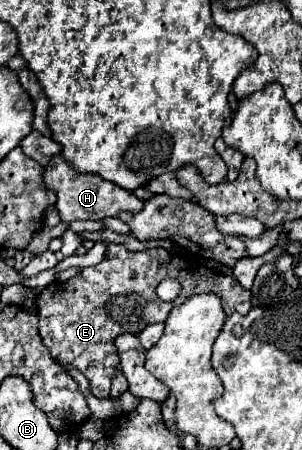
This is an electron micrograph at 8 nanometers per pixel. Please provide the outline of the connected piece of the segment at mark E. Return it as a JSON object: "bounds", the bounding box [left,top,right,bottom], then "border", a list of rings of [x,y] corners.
{"bounds":[36,244,252,398],"border":[[[108,244],[106,256],[98,266],[84,268],[78,276],[66,280],[64,284],[56,280],[36,296],[38,330],[44,346],[58,364],[78,368],[88,378],[92,394],[96,398],[108,398],[110,378],[120,362],[114,348],[114,338],[126,332],[138,334],[148,324],[166,320],[168,312],[174,308],[174,302],[160,300],[156,296],[156,286],[164,278],[172,276],[182,286],[182,294],[180,298],[176,298],[176,304],[182,304],[188,296],[194,294],[214,292],[222,300],[226,316],[230,316],[232,312],[246,314],[252,308],[250,292],[244,290],[234,276],[188,264],[180,256],[164,248],[130,252],[120,244]]]}

